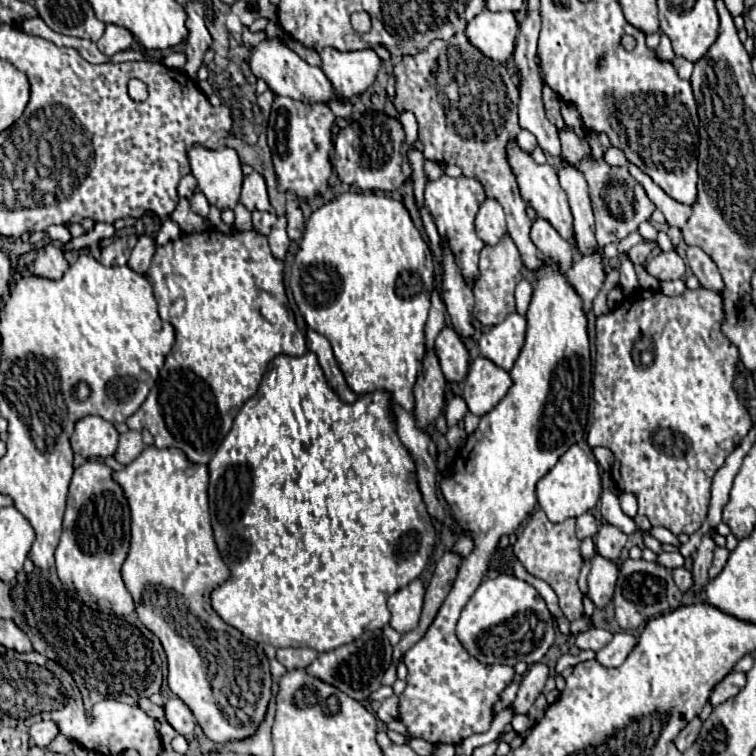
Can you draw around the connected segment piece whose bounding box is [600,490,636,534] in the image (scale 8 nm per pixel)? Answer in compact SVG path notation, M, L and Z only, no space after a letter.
M604 490L602 492L602 498L600 498L600 514L602 514L604 522L608 522L612 526L618 526L624 534L636 532L636 524L620 510L618 496L612 494L610 490Z

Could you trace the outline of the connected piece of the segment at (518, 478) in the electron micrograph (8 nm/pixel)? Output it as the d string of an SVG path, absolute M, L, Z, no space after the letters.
M542 266L538 270L538 280L526 318L526 344L514 368L510 370L512 386L508 394L500 400L500 404L494 410L480 418L480 426L468 436L466 444L458 450L452 472L440 480L442 498L448 502L448 506L456 508L452 516L452 532L470 534L474 540L474 550L468 558L462 560L452 590L446 596L442 608L438 610L424 638L402 656L402 662L408 668L408 676L406 690L400 694L400 720L412 738L422 738L430 744L460 744L462 738L486 732L494 720L492 708L500 698L500 692L514 680L516 672L512 666L490 666L470 656L462 642L456 638L456 622L468 598L480 586L500 538L514 534L520 522L524 522L524 518L534 510L536 482L558 462L560 454L564 454L572 444L576 444L574 426L586 424L588 418L592 364L586 332L586 314L582 310L580 296L568 284L566 276L558 272L558 268Z

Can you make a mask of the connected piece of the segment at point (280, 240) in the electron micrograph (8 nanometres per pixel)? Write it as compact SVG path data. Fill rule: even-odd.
M280 216L274 226L272 226L272 232L268 234L268 240L270 240L270 248L272 248L272 254L280 260L286 258L288 254L288 246L290 246L290 238L286 234L286 216Z

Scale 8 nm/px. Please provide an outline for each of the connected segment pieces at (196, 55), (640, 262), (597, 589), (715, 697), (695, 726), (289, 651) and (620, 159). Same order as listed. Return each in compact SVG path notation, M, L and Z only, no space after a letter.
M194 2L194 4L186 4L186 12L188 12L188 20L186 20L186 26L188 26L188 40L186 40L186 66L184 66L184 72L190 76L190 78L196 78L198 74L198 68L202 66L202 58L204 58L204 52L210 48L212 44L212 36L210 32L206 30L204 26L204 14L202 14L202 4L200 2Z
M642 240L642 242L636 244L634 248L630 248L628 258L632 260L632 264L634 264L634 268L636 268L638 274L646 274L646 272L644 272L644 262L646 262L646 258L650 256L650 252L652 252L654 248L656 248L656 242L648 242L648 240Z
M598 554L592 558L592 570L588 574L588 598L594 602L594 608L608 606L614 594L616 576L618 576L618 568L614 562Z
M730 672L726 674L712 690L710 694L710 704L712 706L718 706L722 704L726 698L732 698L734 694L738 694L738 690L742 690L742 682L746 682L746 674L742 672Z
M700 718L690 720L690 722L686 724L686 728L678 734L678 738L676 738L676 748L678 748L680 752L684 752L686 748L690 748L690 746L694 744L694 740L698 738L698 730L700 730L700 728L702 728Z
M282 648L276 652L276 658L288 670L296 670L296 668L310 666L318 658L318 652L310 650L310 648Z
M616 147L609 148L605 152L603 158L606 161L606 163L609 164L610 166L621 167L628 164L628 161L624 153Z

